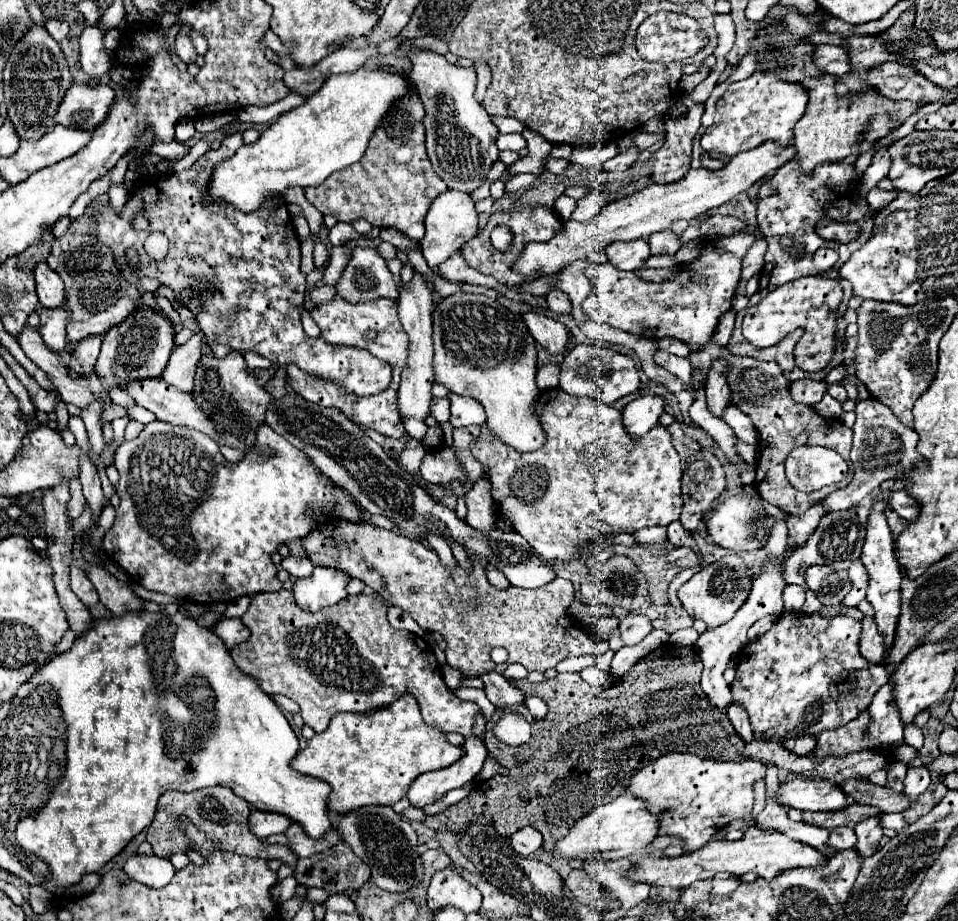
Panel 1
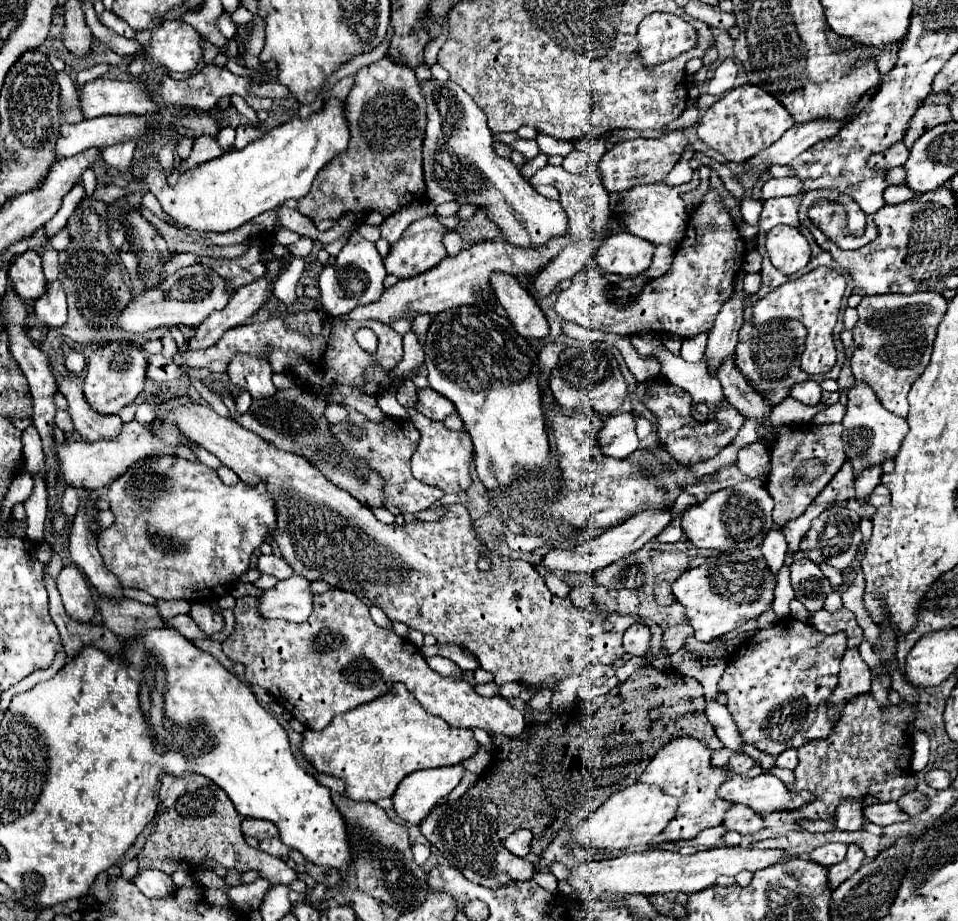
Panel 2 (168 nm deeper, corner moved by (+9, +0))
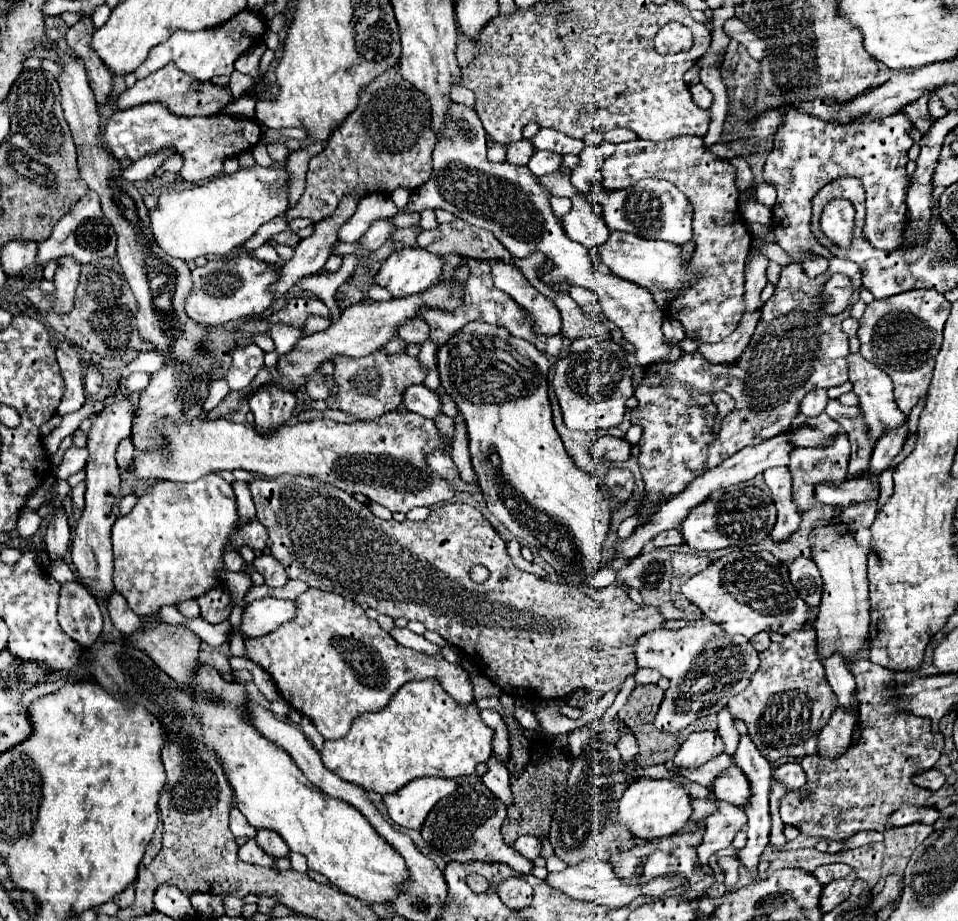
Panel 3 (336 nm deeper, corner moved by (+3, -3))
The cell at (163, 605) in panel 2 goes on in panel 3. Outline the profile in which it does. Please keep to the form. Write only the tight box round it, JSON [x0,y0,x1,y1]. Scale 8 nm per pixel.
[178,600,200,618]

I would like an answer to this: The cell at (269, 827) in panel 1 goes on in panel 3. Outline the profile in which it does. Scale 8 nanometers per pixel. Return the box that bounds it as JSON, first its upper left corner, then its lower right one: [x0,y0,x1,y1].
[256,830,288,858]

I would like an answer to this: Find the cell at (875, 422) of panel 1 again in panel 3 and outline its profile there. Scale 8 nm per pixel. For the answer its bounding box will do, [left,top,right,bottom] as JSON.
[848,354,906,436]

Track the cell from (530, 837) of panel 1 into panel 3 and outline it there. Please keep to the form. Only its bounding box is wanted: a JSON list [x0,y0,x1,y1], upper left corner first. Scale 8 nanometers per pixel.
[514,836,542,862]

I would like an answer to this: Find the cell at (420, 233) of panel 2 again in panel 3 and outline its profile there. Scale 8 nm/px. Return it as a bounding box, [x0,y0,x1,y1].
[374,248,442,298]

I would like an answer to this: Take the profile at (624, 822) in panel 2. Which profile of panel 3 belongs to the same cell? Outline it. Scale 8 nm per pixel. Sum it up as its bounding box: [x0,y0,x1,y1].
[618,776,692,840]

